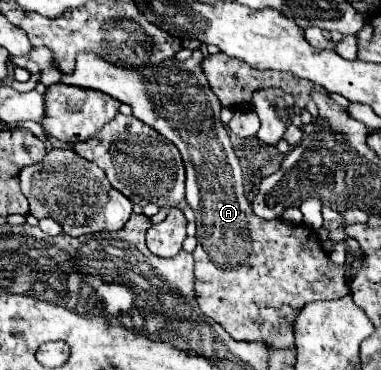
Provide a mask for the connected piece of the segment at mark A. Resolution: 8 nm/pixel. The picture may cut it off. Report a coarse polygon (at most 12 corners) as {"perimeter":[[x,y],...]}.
{"perimeter":[[79,53],[167,137],[197,217],[199,309],[295,349],[297,311],[349,293],[305,223],[253,213],[221,107],[191,59]]}

